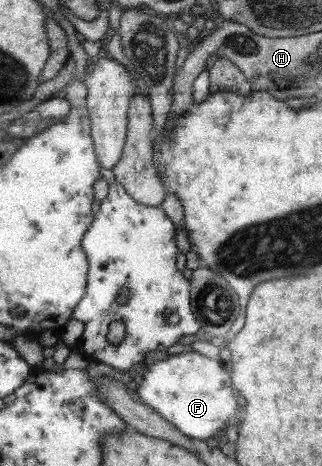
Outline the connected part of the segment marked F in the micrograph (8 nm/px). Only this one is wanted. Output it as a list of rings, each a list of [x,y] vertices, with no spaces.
[[[195,350],[169,355],[150,364],[137,395],[164,420],[189,436],[206,441],[228,425],[228,420],[240,412],[232,396],[232,382],[221,360],[208,358]]]

